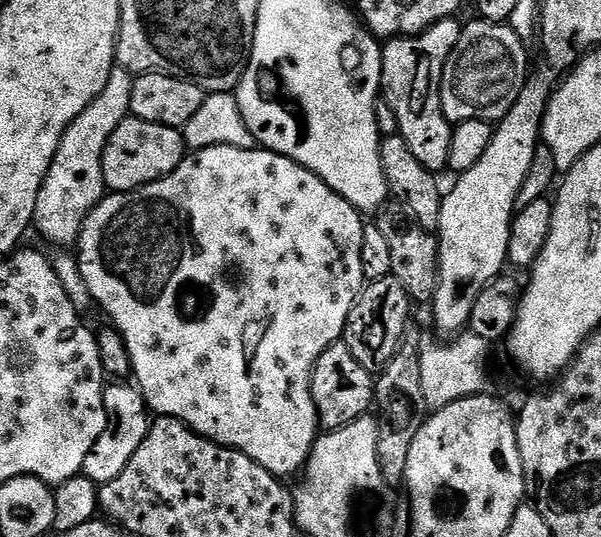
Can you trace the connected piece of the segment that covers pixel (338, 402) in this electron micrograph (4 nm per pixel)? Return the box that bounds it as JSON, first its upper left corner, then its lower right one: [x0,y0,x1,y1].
[313,342,375,430]

